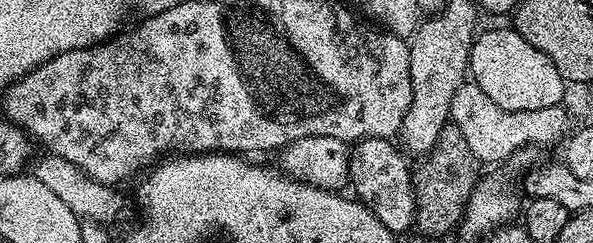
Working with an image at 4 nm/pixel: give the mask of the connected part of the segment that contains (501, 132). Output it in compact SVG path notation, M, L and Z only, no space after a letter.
M464 81L457 89L451 102L450 122L458 127L466 144L473 151L480 164L503 163L510 155L518 153L522 147L547 147L550 143L566 140L567 131L566 106L549 109L529 109L528 111L510 111L501 109L491 98L485 97L473 81Z

